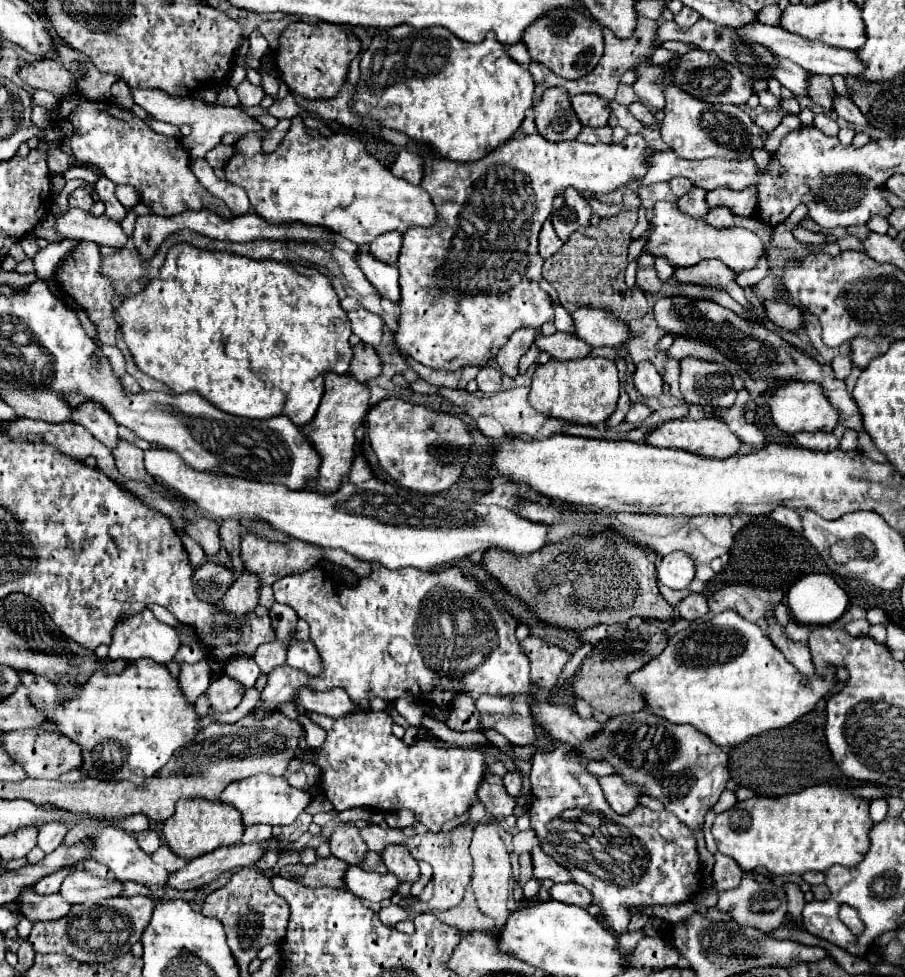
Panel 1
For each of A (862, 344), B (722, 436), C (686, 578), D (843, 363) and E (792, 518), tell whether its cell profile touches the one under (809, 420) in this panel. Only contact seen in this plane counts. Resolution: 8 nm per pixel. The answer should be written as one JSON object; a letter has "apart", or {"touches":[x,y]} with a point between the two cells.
{"A":"apart","B":"apart","C":"apart","D":"apart","E":"apart"}

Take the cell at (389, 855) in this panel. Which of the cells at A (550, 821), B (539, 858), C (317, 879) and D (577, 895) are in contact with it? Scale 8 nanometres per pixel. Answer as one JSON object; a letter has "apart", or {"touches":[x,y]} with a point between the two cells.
{"A":"apart","B":"apart","C":"apart","D":"apart"}

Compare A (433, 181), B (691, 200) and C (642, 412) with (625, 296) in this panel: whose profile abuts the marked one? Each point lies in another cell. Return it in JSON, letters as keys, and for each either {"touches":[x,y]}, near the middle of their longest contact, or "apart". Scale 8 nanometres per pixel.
{"A":{"touches":[541,269]},"B":"apart","C":"apart"}

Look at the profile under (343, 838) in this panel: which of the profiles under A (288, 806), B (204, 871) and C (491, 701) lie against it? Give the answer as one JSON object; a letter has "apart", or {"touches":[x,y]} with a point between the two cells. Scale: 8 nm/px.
{"A":"apart","B":"apart","C":"apart"}

